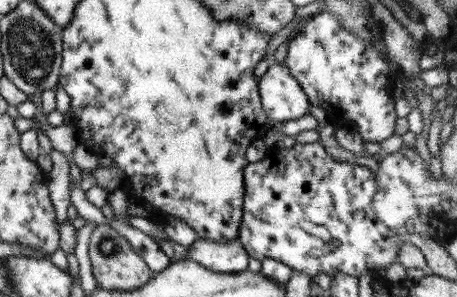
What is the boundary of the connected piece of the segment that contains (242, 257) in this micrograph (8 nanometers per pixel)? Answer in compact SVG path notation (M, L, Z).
M199 238L186 248L182 259L192 260L213 272L235 273L246 268L249 256L236 239L213 242Z

